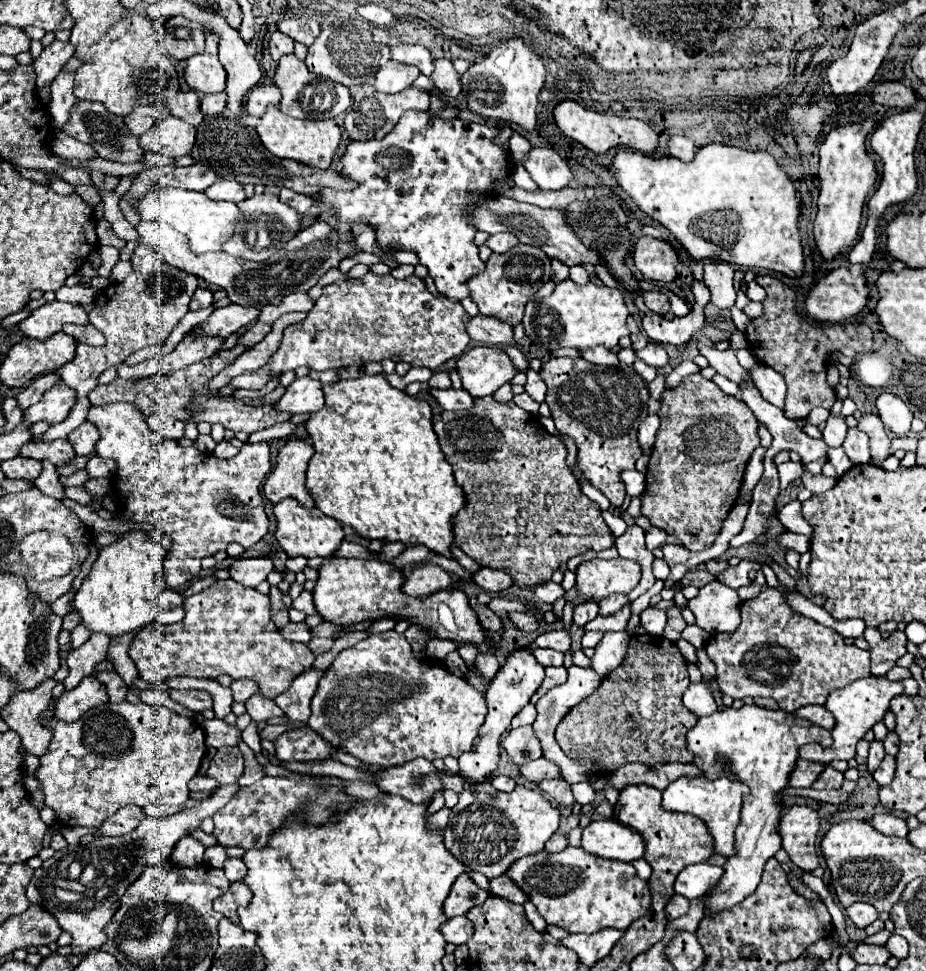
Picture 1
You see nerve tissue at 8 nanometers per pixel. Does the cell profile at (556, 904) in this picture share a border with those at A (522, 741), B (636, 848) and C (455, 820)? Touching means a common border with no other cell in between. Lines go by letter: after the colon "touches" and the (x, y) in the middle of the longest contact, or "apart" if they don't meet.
A: apart
B: touches (603, 856)
C: touches (523, 857)

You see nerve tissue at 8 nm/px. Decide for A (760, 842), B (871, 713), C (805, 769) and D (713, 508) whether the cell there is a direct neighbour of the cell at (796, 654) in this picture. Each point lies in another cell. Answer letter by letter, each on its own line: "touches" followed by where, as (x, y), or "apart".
A: touches (787, 711)
B: touches (844, 686)
C: apart
D: apart

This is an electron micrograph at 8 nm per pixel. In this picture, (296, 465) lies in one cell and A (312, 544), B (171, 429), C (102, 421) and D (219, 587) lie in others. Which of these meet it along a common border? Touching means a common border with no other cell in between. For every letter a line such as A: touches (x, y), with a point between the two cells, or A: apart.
A: touches (297, 500)
B: apart
C: touches (266, 478)
D: apart

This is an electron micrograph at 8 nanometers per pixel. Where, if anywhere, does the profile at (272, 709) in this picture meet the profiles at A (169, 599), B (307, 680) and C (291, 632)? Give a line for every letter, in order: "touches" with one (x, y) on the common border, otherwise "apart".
A: apart
B: touches (279, 707)
C: apart

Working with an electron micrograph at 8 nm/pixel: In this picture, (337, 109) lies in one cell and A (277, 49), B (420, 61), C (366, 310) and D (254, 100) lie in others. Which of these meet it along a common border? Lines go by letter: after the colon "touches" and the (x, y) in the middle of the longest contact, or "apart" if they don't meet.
A: touches (284, 54)
B: apart
C: apart
D: touches (280, 92)

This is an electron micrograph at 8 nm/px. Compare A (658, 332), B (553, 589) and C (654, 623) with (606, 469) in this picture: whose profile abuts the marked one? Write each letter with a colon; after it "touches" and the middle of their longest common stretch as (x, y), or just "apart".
A: apart
B: apart
C: apart

